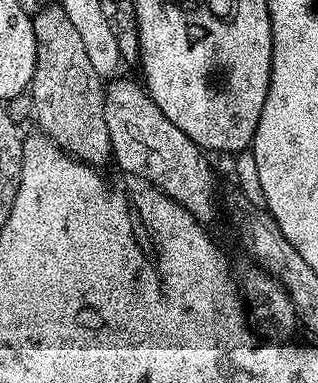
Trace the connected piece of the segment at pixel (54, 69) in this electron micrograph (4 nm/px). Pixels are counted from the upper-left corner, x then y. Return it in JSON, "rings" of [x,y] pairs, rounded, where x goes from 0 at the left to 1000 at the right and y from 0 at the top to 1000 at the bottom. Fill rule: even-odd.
{"rings":[[[113,136],[113,178],[104,183],[91,248],[110,279],[110,313],[126,324],[132,352],[154,358],[167,373],[198,389],[214,407],[258,418],[264,428],[324,433],[352,415],[343,371],[343,329],[330,329],[330,238],[327,201],[292,183],[270,136]]]}

